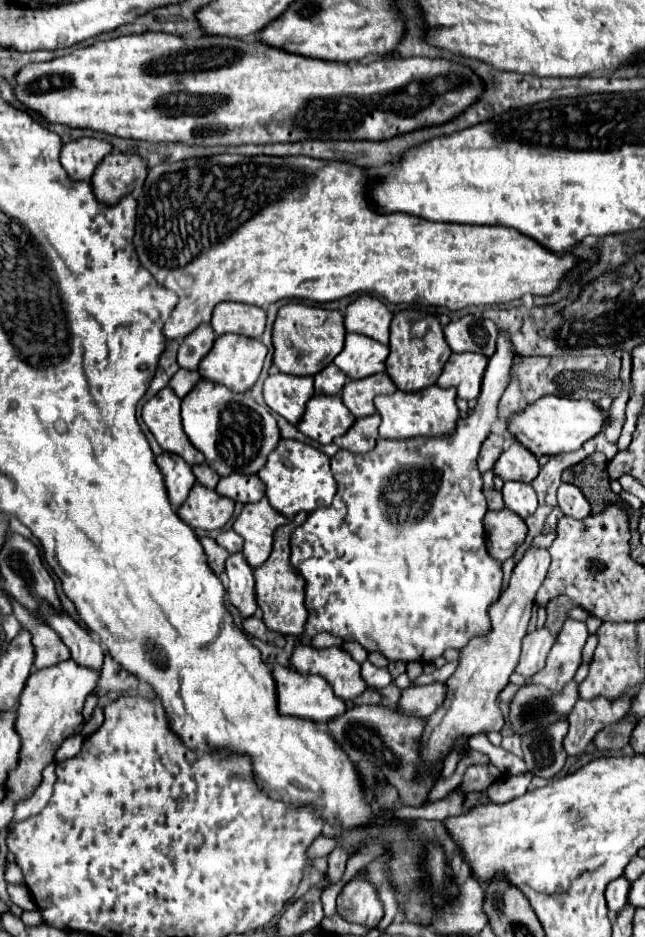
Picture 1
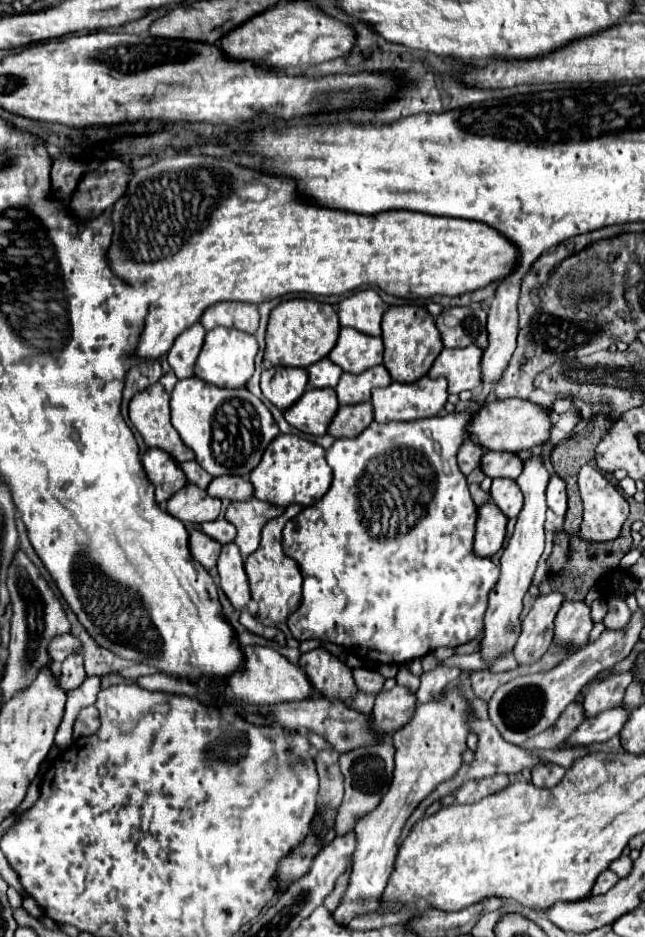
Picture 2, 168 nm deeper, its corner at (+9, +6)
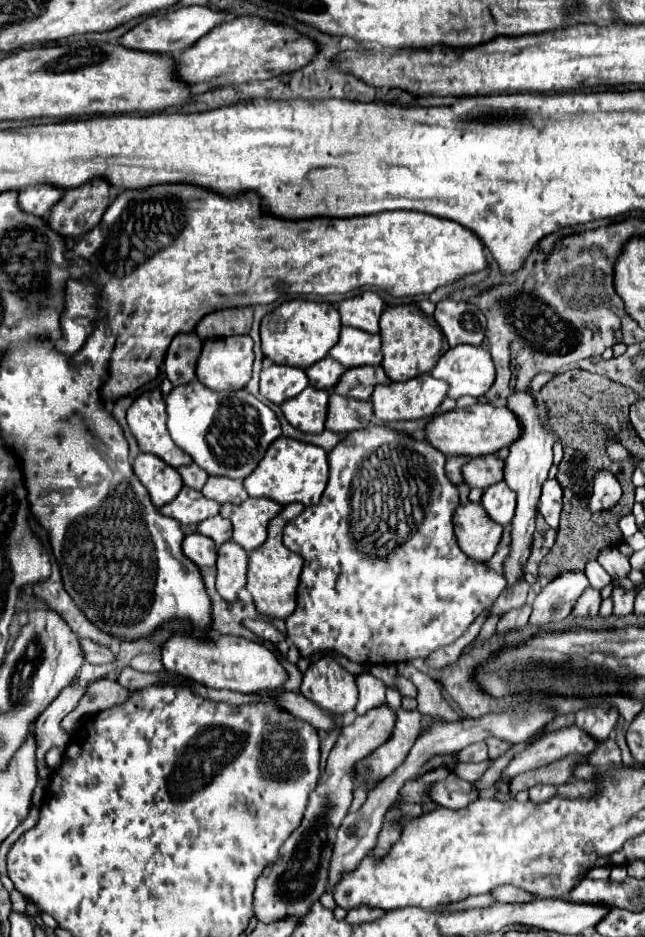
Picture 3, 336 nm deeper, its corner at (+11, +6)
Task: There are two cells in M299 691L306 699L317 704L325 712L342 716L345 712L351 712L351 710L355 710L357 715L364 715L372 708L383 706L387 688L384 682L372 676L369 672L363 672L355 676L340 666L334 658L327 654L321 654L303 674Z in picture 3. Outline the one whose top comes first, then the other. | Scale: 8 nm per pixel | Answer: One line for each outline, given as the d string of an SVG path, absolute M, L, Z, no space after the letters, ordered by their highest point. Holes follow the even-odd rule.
M321 654L308 666L299 691L335 716L355 710L359 698L355 675L327 654Z
M363 672L355 677L359 690L359 698L355 706L357 715L364 715L368 710L385 704L387 688L384 682L381 682L379 678L372 676L369 672Z

